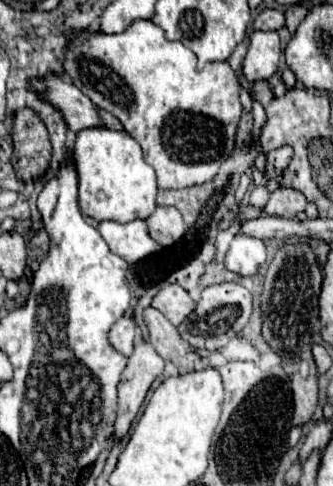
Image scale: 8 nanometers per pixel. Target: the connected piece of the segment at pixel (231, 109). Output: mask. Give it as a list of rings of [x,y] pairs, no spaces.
[[[135,19],[123,33],[113,33],[113,35],[107,35],[107,33],[89,33],[79,45],[73,45],[73,41],[65,47],[65,55],[63,55],[63,71],[65,75],[71,77],[71,81],[101,109],[113,113],[121,123],[123,127],[137,139],[137,143],[141,145],[143,149],[143,159],[153,165],[155,173],[157,173],[157,187],[159,189],[183,189],[183,187],[191,187],[191,185],[197,185],[197,183],[205,183],[209,179],[215,177],[217,173],[217,167],[221,163],[221,147],[223,147],[223,157],[231,153],[233,145],[235,145],[235,133],[237,133],[237,123],[241,119],[241,101],[239,101],[239,81],[235,79],[235,73],[231,71],[229,63],[223,61],[223,63],[209,63],[203,71],[197,71],[195,69],[195,53],[185,47],[183,43],[179,41],[167,41],[165,39],[165,31],[161,27],[157,27],[153,21],[149,19]]]

